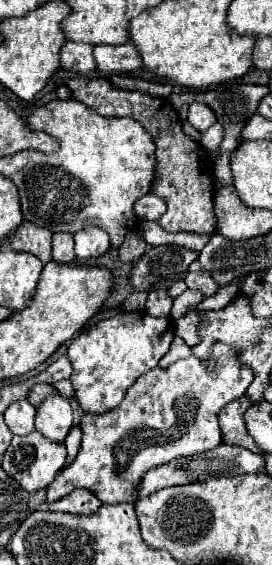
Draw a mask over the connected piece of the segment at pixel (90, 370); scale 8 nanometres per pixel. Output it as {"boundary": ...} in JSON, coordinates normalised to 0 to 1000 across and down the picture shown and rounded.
{"boundary":[[[537,550],[522,554],[434,554],[412,565],[368,568],[346,582],[331,582],[324,589],[294,589],[279,600],[265,600],[257,614],[250,614],[250,635],[265,639],[272,660],[257,664],[265,685],[272,685],[272,703],[294,717],[301,727],[316,731],[390,731],[419,720],[434,720],[434,713],[456,706],[463,692],[478,681],[493,681],[493,674],[529,664],[537,657],[566,653],[588,635],[618,625],[618,614],[640,600],[640,568],[625,561],[559,561]]]}

